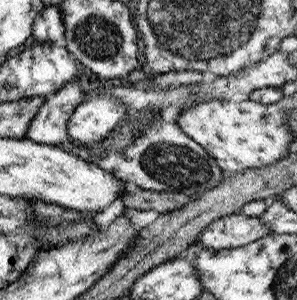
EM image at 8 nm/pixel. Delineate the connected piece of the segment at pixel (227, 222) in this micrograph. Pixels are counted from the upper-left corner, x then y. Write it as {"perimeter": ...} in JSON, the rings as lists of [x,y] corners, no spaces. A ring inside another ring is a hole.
{"perimeter":[[[241,212],[214,219],[196,240],[196,246],[205,249],[241,247],[268,236],[271,230],[260,217],[249,217]]]}

